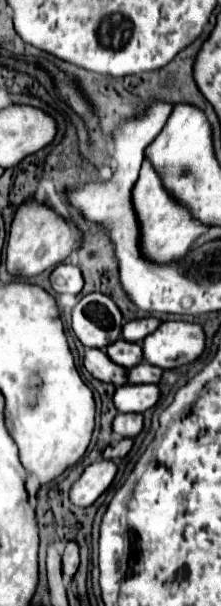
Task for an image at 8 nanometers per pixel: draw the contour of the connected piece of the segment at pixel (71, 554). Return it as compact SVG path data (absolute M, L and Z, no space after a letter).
M71 541L71 543L67 543L65 553L63 553L63 575L73 577L77 567L79 567L79 547L77 547L77 543Z

